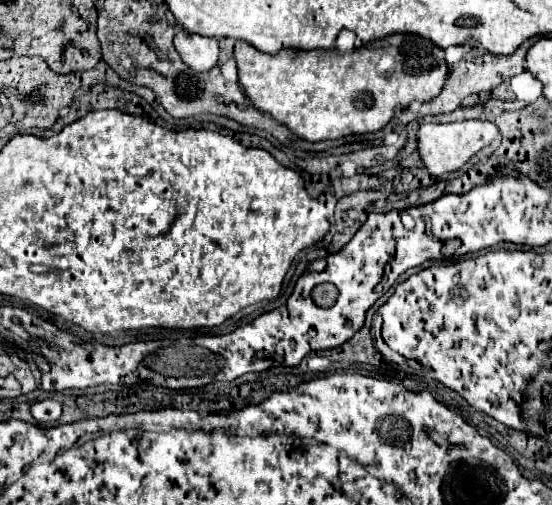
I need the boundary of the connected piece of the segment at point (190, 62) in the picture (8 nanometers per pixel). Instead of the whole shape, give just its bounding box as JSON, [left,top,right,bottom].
[175,30,219,72]

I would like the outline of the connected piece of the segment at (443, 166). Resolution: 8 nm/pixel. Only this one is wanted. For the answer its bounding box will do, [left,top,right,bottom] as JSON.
[419,120,499,174]

